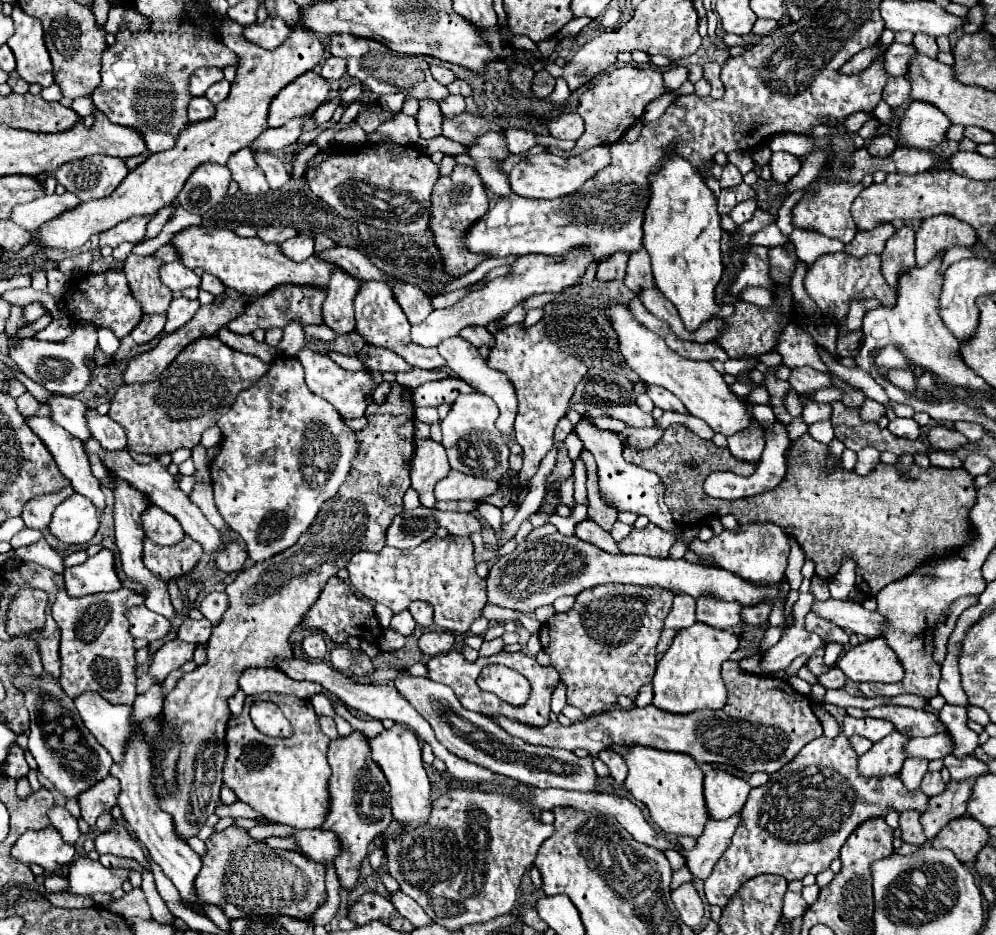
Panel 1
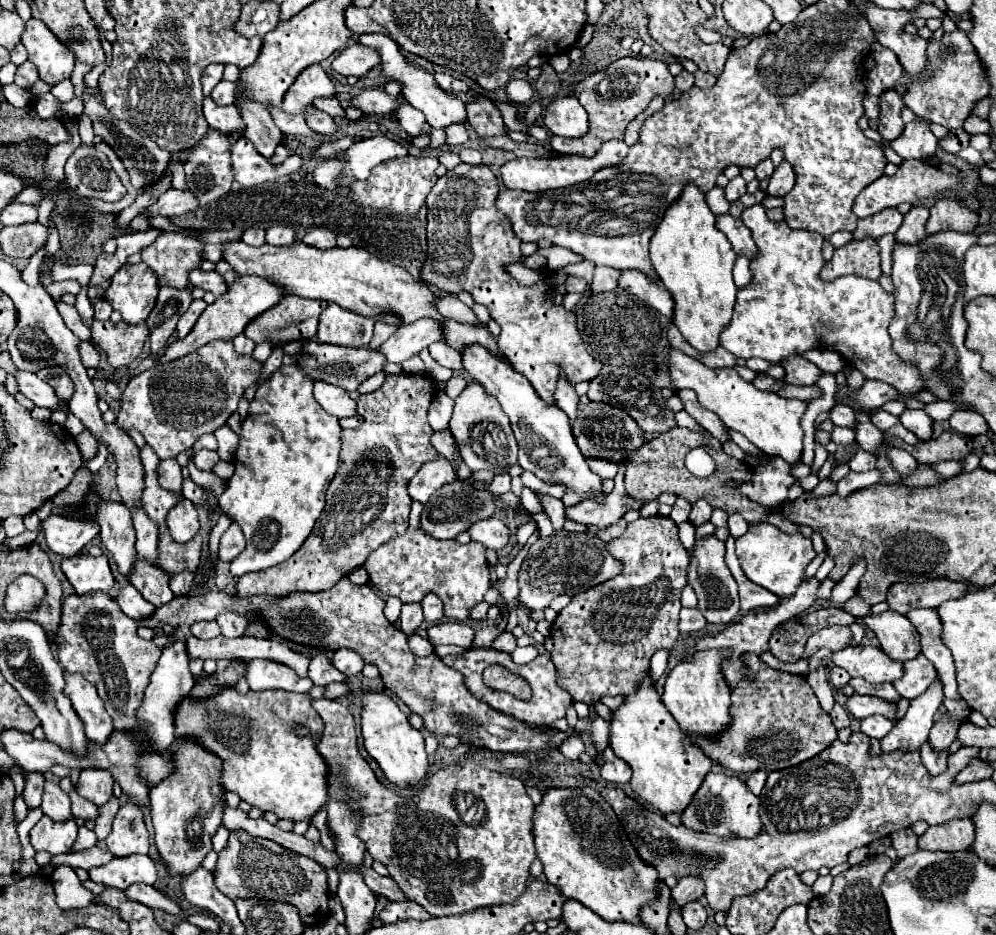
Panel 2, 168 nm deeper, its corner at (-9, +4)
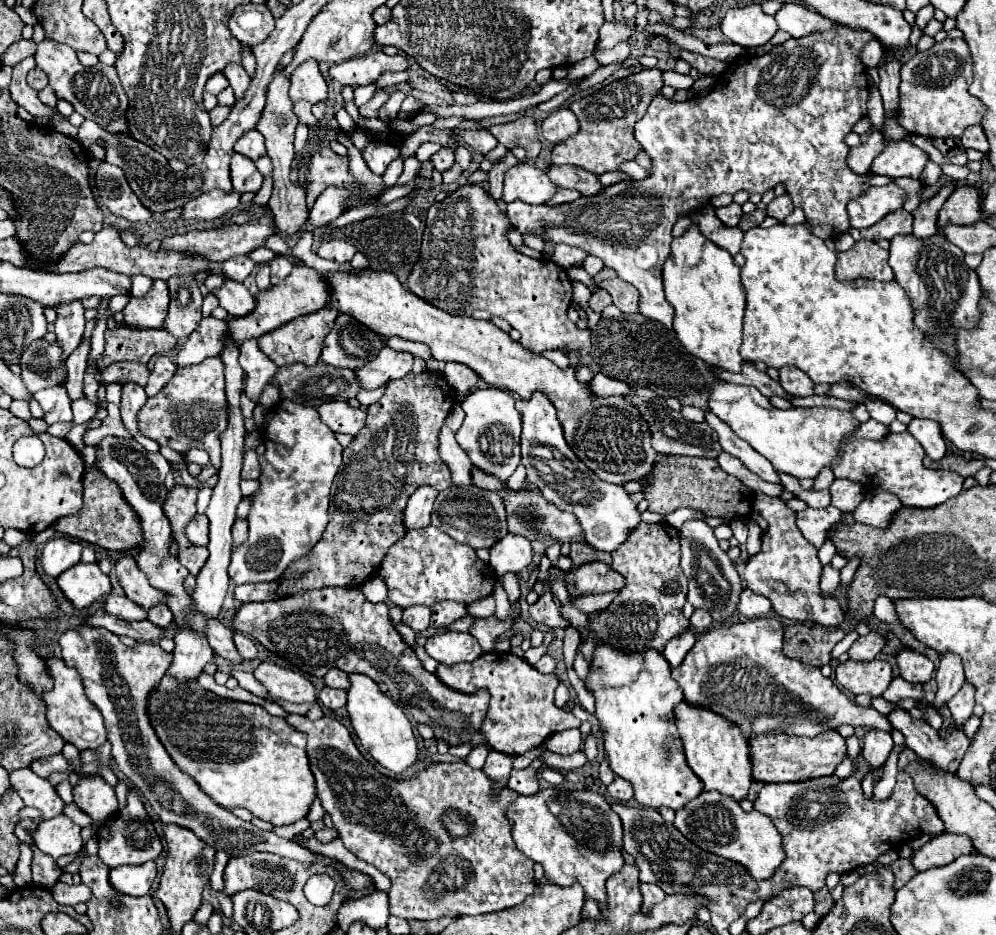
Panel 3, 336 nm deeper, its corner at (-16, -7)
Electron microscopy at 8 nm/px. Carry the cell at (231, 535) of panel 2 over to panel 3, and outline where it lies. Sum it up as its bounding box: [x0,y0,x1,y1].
[232,518,248,546]

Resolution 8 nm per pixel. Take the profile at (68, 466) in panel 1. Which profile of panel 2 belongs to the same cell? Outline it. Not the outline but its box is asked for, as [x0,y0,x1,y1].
[97,499,135,577]

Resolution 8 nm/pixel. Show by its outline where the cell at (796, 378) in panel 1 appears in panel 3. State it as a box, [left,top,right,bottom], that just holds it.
[778,366,814,396]

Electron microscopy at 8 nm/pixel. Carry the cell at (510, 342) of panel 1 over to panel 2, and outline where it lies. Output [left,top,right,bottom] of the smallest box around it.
[421,163,601,405]

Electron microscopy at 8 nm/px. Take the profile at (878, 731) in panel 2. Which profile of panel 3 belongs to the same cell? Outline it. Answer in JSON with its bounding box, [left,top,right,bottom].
[862,730,894,770]

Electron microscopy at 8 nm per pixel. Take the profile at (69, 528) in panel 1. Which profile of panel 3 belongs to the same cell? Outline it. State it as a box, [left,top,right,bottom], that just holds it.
[42,536,82,578]

